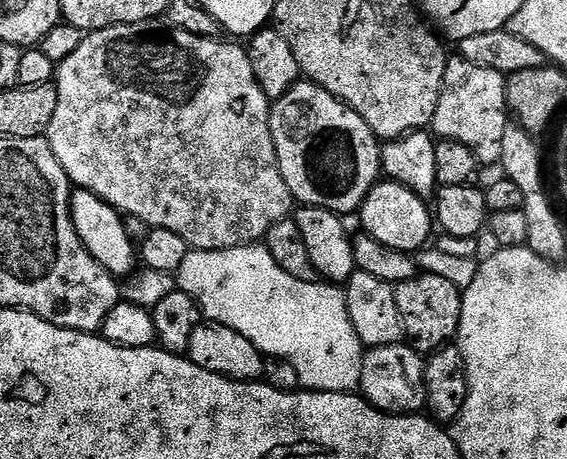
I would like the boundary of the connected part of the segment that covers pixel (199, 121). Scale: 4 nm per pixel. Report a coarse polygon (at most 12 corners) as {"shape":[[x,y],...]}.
{"shape":[[91,30],[45,139],[195,250],[296,203],[233,41]]}

